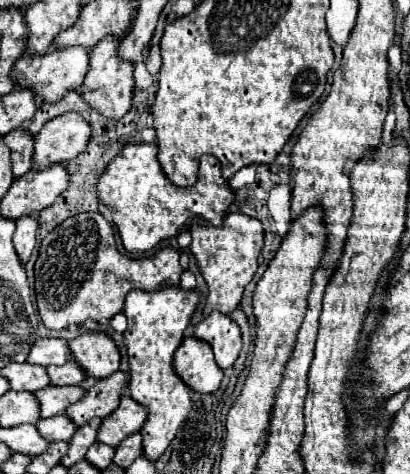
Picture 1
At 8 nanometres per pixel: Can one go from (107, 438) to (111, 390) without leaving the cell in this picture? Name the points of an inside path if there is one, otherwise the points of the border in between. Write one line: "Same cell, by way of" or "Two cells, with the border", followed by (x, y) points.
Two cells, with the border (102, 419), (107, 418), (108, 416), (110, 416), (112, 412), (114, 412), (114, 410), (120, 405), (122, 394), (128, 390)

